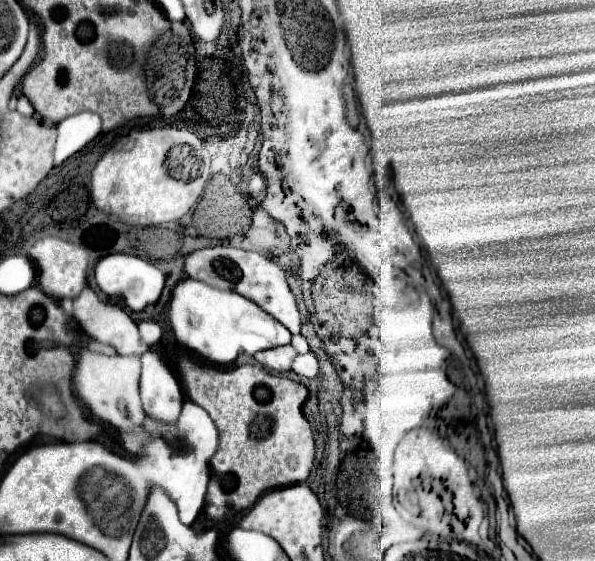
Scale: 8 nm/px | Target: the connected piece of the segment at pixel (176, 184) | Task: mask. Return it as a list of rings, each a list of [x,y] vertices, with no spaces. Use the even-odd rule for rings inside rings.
[[[185,128],[133,130],[111,146],[91,172],[91,200],[105,212],[129,216],[141,226],[157,226],[179,220],[193,210],[211,178],[209,162],[203,162],[203,142]]]

